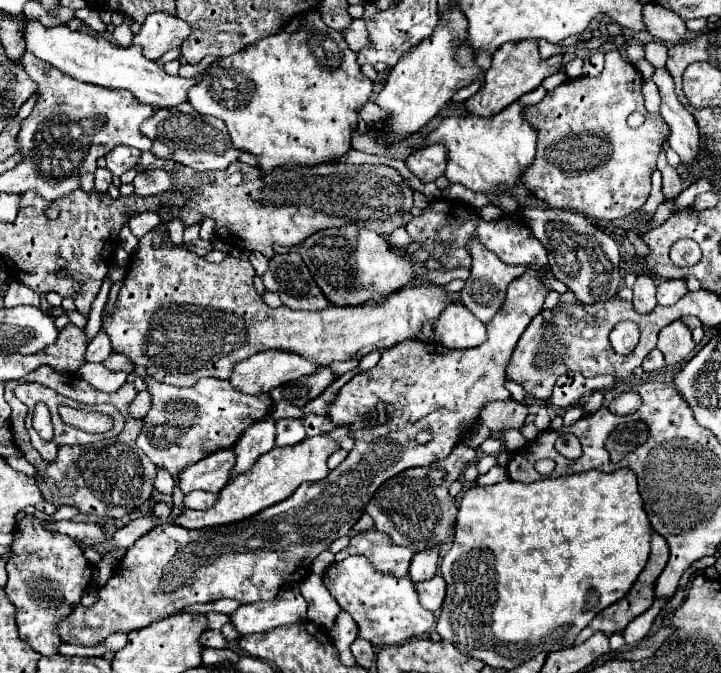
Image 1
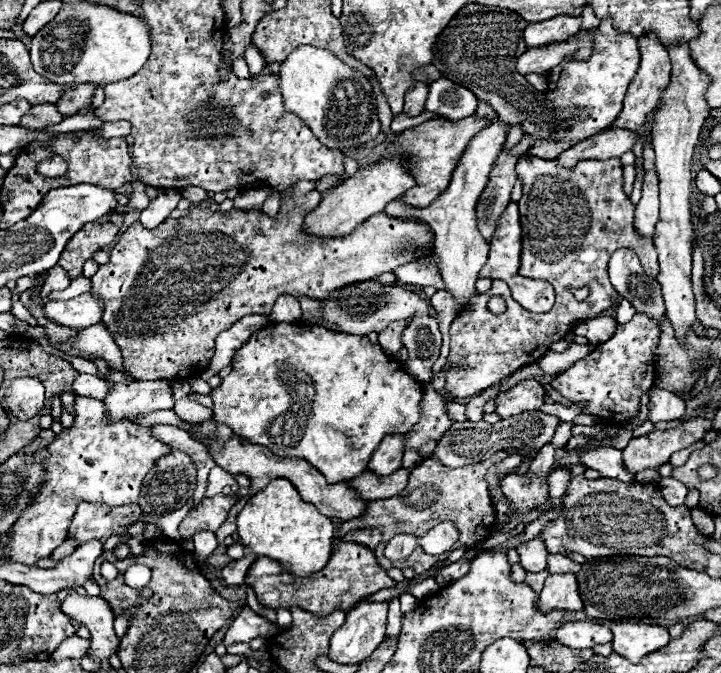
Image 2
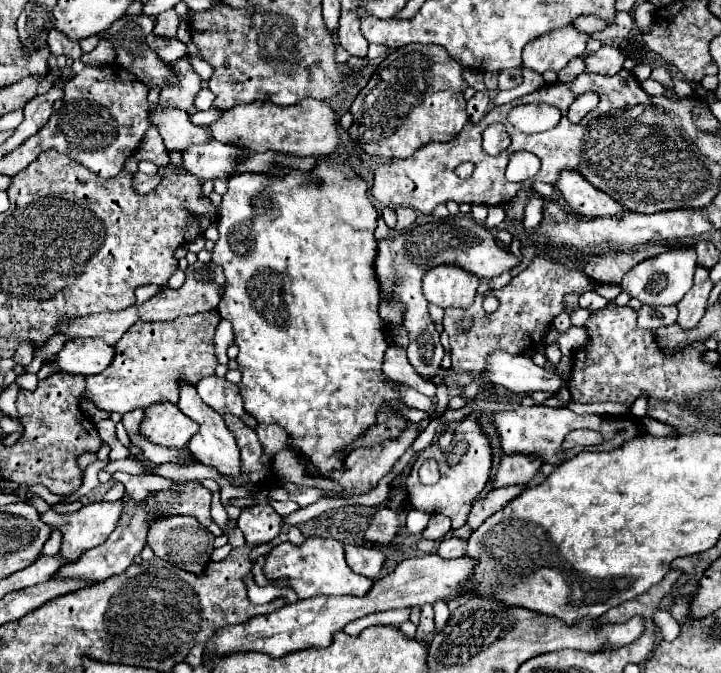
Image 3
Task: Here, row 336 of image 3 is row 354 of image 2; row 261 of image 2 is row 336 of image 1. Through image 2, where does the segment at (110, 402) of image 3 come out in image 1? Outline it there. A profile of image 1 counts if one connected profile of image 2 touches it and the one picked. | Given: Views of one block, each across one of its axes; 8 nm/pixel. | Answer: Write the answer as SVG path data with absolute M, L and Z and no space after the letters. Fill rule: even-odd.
M160 224L140 238L138 252L130 256L128 274L122 282L116 310L108 320L104 320L102 328L110 336L114 352L128 356L134 366L144 366L150 378L174 386L194 386L198 378L204 376L226 380L238 362L272 348L296 352L318 366L328 366L334 360L348 362L362 358L374 350L390 348L398 342L414 338L424 324L434 324L442 310L452 304L450 292L446 292L444 286L422 284L406 286L382 296L378 302L366 302L360 306L328 306L322 312L296 312L288 306L270 308L254 288L254 268L248 260L228 254L218 264L208 262L196 252L172 244L164 234L168 234L168 228L166 224ZM152 234L162 236L158 248L152 248Z

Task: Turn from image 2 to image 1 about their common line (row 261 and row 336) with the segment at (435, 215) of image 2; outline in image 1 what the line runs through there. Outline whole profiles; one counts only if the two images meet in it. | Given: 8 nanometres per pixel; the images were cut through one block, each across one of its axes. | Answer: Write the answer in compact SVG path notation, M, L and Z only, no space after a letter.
M450 304L434 324L434 336L450 350L468 350L486 342L486 326L462 304Z

